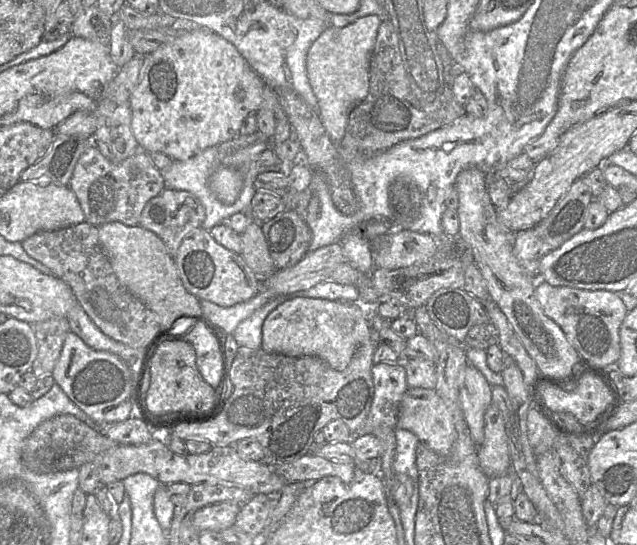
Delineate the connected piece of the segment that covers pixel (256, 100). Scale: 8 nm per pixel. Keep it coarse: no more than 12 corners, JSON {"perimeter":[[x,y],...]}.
{"perimeter":[[198,28],[144,57],[139,148],[185,161],[240,135],[276,91]]}

